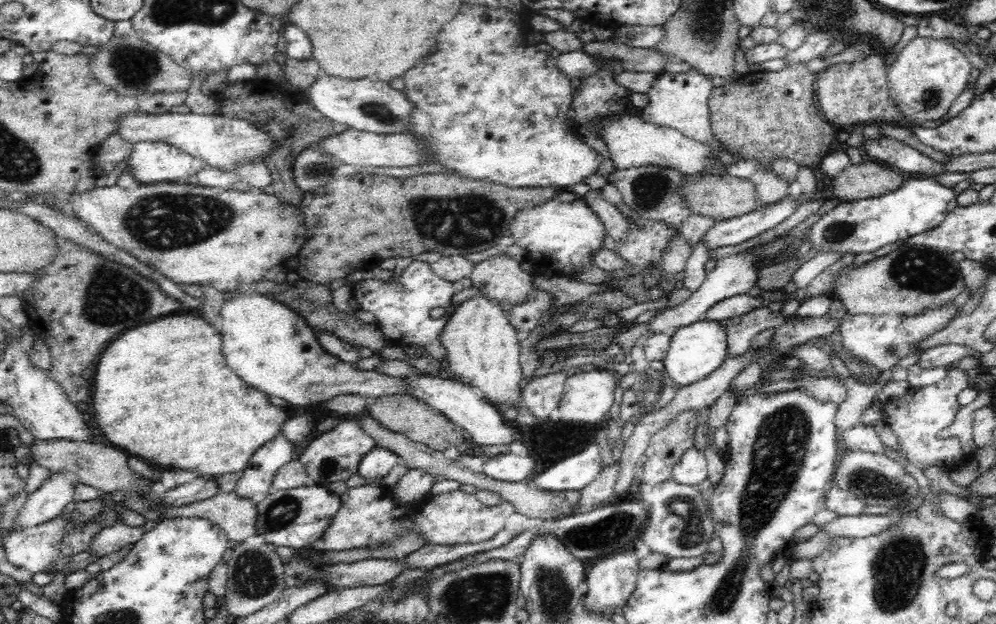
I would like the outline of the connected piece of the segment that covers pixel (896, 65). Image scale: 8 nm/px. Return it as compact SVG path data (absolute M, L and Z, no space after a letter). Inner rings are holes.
M918 36L889 66L887 72L889 95L908 123L917 125L922 121L938 121L949 112L952 102L968 86L972 68L968 58L947 40Z

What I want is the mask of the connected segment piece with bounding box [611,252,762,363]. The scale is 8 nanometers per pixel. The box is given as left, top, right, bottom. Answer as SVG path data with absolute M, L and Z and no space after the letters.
M736 252L736 254L726 256L726 258L716 263L716 268L706 273L700 288L698 288L696 292L692 292L687 300L672 308L666 307L645 323L642 321L632 322L628 325L627 329L622 328L616 332L611 339L611 343L619 344L624 352L624 356L626 356L626 362L631 363L632 358L630 352L632 348L634 348L636 340L647 330L652 330L654 333L665 332L671 335L681 326L706 319L707 310L718 301L737 294L746 294L751 288L754 288L754 286L756 286L756 276L758 276L761 266L759 261L755 260L752 255L742 255L742 253Z

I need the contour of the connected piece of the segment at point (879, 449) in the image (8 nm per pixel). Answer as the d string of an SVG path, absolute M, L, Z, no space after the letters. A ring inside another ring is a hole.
M856 425L837 434L837 447L840 450L862 450L870 453L884 453L885 445L872 425Z

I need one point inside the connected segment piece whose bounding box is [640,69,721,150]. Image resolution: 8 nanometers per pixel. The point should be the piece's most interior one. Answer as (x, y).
(680, 100)

